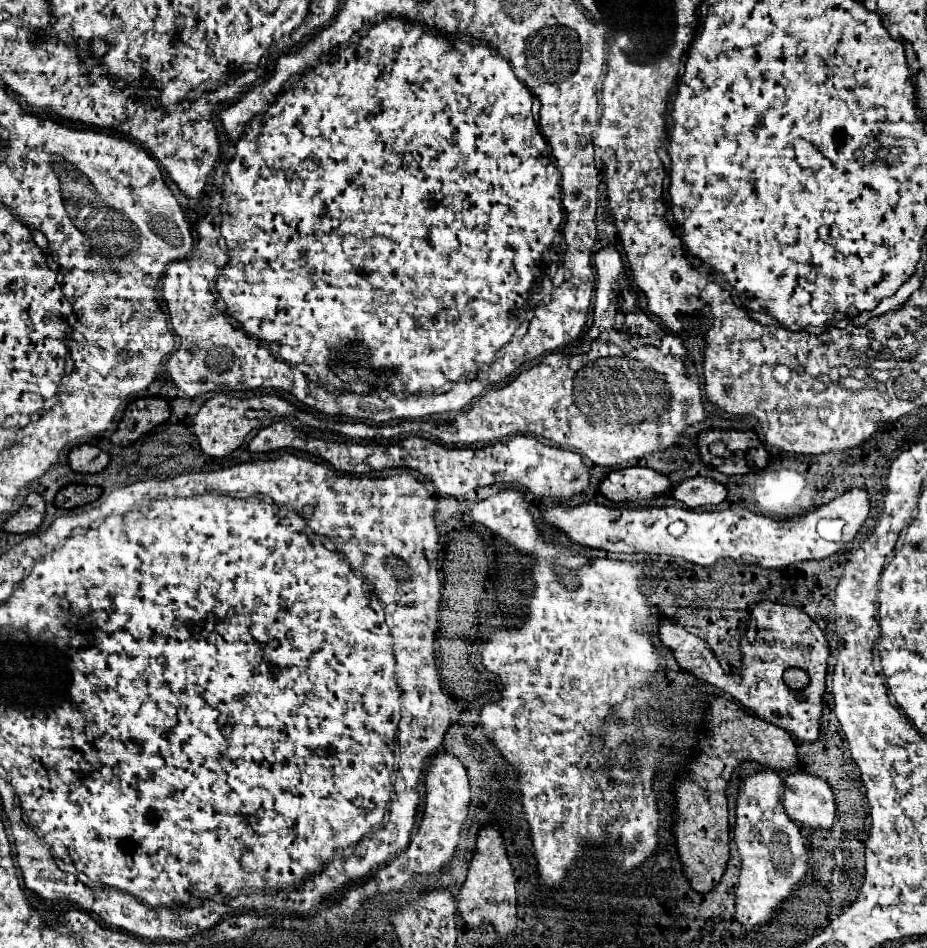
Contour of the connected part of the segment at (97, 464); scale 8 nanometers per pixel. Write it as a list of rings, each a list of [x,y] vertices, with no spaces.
[[[77,445],[69,453],[69,465],[73,471],[83,473],[99,473],[111,461],[111,455],[97,445]]]

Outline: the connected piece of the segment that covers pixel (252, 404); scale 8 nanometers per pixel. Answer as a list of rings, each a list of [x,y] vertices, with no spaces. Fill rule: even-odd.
[[[213,393],[213,397],[207,399],[205,405],[199,409],[199,413],[195,415],[195,425],[193,425],[203,453],[207,453],[211,457],[225,457],[231,451],[235,451],[243,443],[243,439],[249,435],[249,431],[253,431],[261,425],[259,419],[245,417],[247,409],[267,409],[271,417],[289,415],[289,401],[281,399],[281,397],[273,397],[273,395],[255,395],[249,399],[237,399],[227,393]]]

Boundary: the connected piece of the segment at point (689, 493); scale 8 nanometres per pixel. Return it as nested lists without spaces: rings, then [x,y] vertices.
[[[693,477],[693,479],[685,479],[677,487],[673,487],[673,491],[669,495],[683,501],[687,507],[695,509],[695,507],[703,507],[703,505],[713,507],[713,505],[723,503],[727,499],[727,489],[725,489],[725,485],[721,485],[713,479]]]

